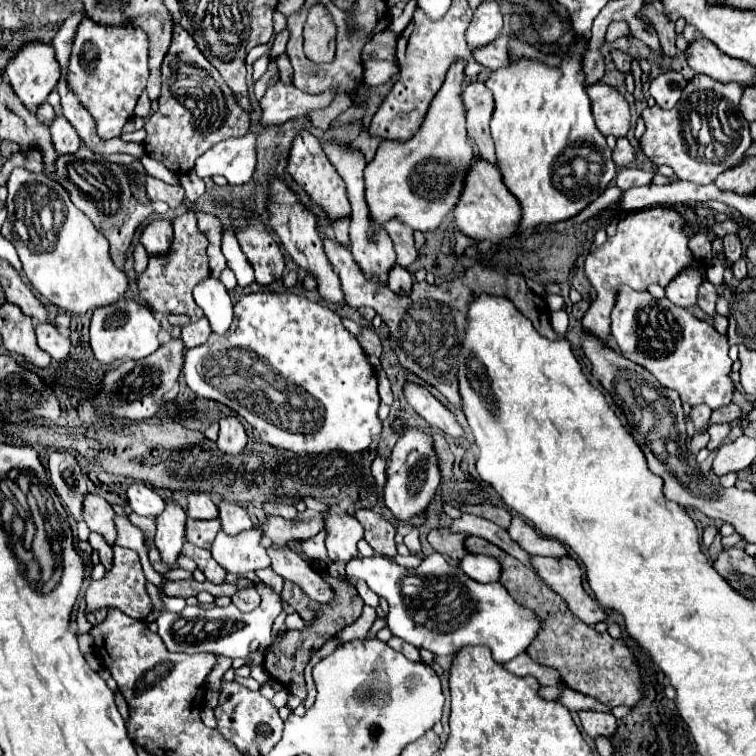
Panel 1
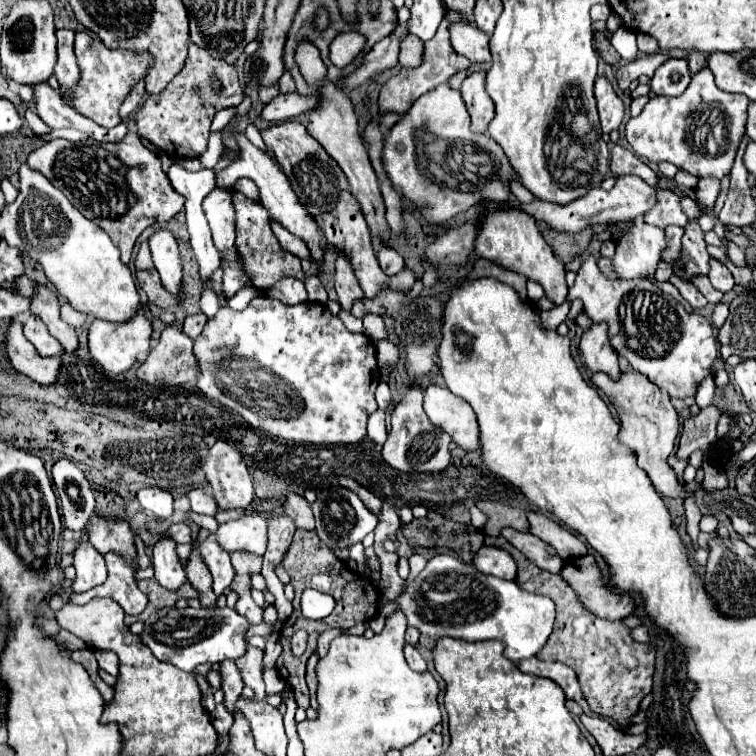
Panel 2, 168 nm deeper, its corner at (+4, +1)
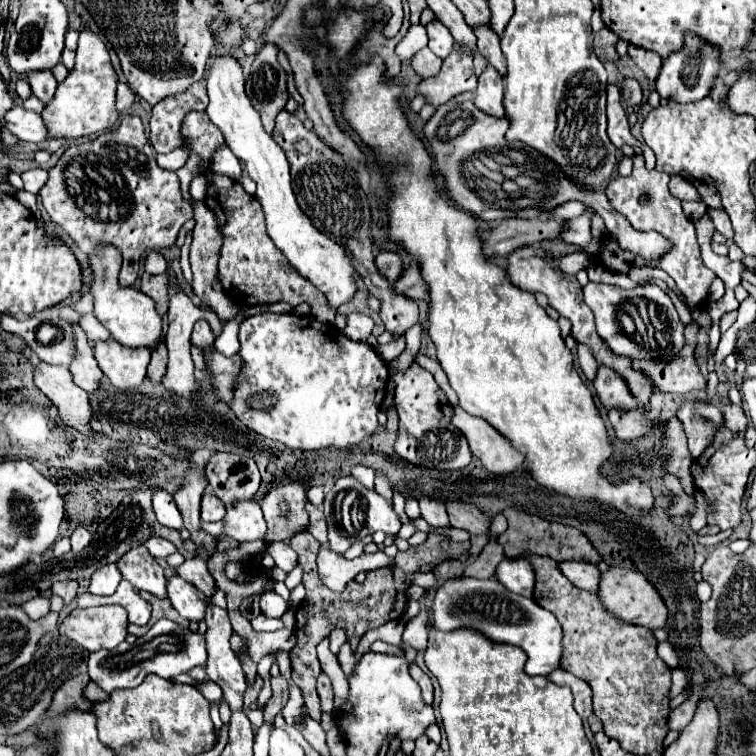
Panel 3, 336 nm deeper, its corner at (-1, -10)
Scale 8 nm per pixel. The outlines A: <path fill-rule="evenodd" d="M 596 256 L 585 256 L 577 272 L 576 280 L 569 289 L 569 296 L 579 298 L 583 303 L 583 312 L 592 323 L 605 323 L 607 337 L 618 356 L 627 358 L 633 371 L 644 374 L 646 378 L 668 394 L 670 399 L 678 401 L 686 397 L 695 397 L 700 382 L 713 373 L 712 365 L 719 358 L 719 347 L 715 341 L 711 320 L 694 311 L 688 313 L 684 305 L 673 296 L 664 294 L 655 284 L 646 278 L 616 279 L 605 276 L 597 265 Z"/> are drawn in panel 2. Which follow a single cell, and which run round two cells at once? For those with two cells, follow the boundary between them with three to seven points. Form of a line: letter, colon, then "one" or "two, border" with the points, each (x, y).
A: one

